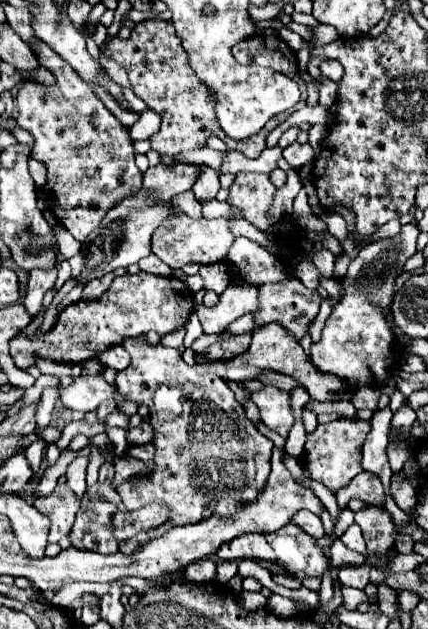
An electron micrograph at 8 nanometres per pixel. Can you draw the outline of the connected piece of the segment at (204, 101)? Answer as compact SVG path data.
M150 18L142 24L136 24L128 40L108 40L104 56L118 62L126 70L132 92L162 118L160 130L150 136L150 148L160 154L162 164L172 166L178 162L178 154L204 148L206 140L212 134L230 140L216 120L214 98L210 96L210 92L202 92L204 84L198 82L194 68L188 64L188 54L182 48L182 42L170 22Z

